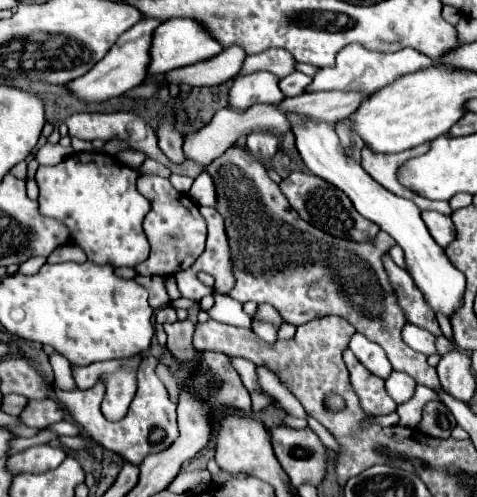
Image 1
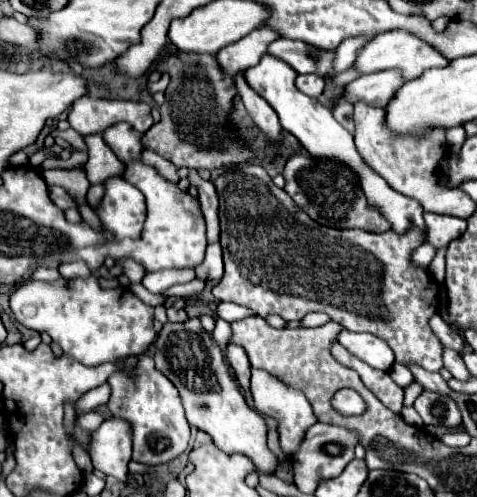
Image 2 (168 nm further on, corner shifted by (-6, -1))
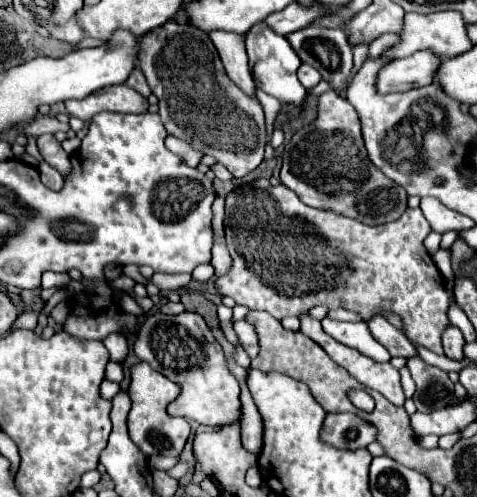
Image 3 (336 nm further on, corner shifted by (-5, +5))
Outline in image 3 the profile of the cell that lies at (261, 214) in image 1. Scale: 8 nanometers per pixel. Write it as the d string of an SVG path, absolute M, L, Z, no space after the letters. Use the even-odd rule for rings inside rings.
M259 179L251 185L231 191L225 207L225 237L233 257L233 267L227 275L215 279L215 287L221 295L233 297L237 305L245 305L255 311L267 311L279 321L289 315L297 317L299 313L317 305L359 311L363 321L371 319L379 309L389 309L401 315L405 321L405 335L411 343L423 345L439 355L443 353L441 333L451 325L447 311L453 303L453 297L445 285L445 277L439 273L433 257L423 245L423 239L431 233L431 227L421 209L407 209L396 221L371 227L333 211L307 207L291 189L285 185L273 187L267 179ZM325 269L333 269L333 283L325 283Z

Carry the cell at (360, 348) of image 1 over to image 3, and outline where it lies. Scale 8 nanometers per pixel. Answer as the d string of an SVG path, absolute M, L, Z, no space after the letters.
M325 317L321 321L321 327L325 329L327 335L337 339L339 343L353 347L359 353L363 353L375 361L389 361L391 359L389 351L379 341L375 341L375 337L369 333L369 329L363 321L361 323L343 323L343 321L333 321L333 319Z

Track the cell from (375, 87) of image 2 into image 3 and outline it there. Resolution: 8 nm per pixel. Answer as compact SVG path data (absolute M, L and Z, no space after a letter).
M431 49L417 51L411 57L397 59L387 63L377 77L379 93L393 93L393 91L407 91L413 87L423 87L435 81L437 69L441 67L443 59L437 57Z

